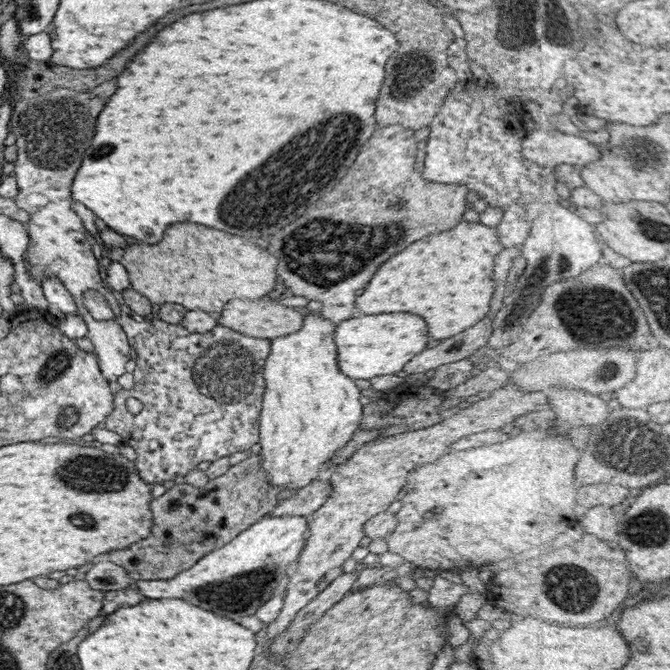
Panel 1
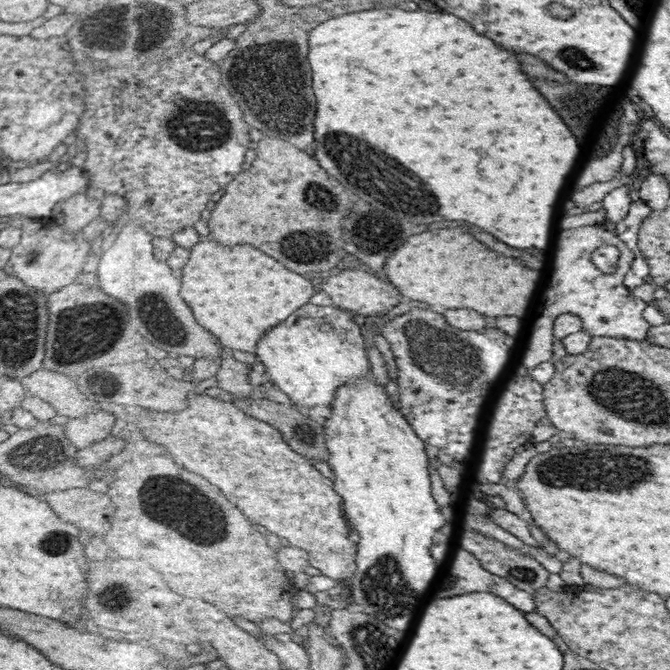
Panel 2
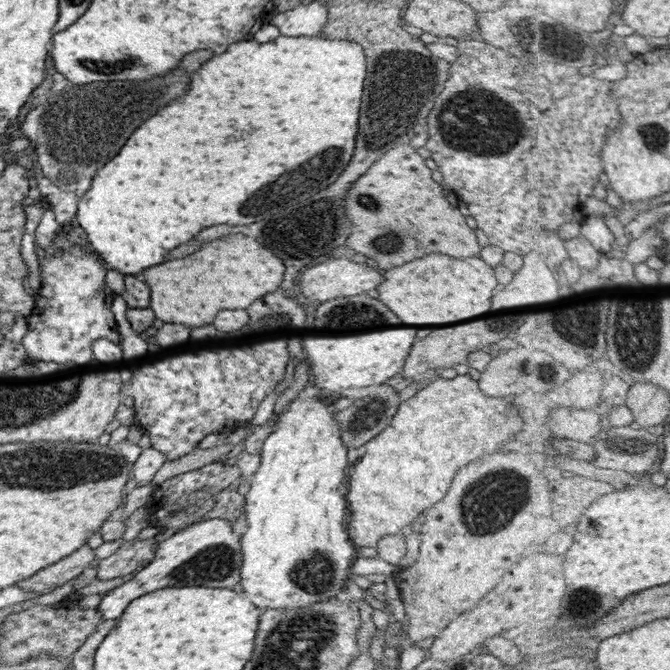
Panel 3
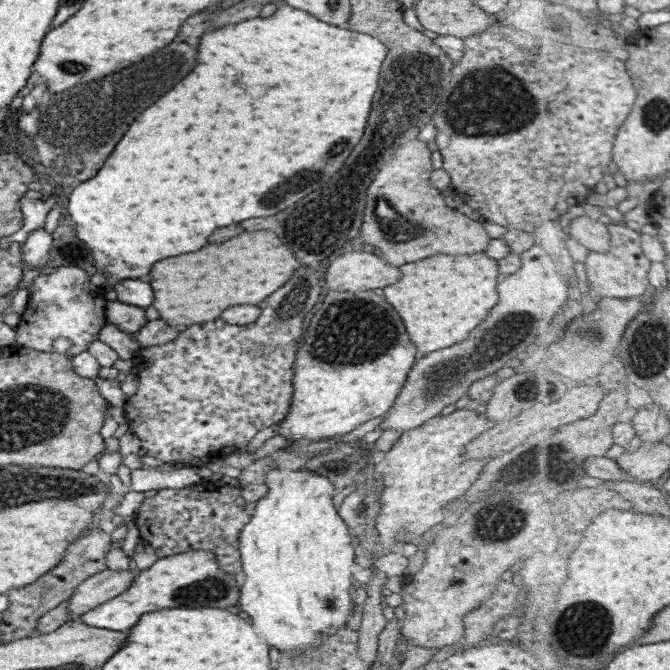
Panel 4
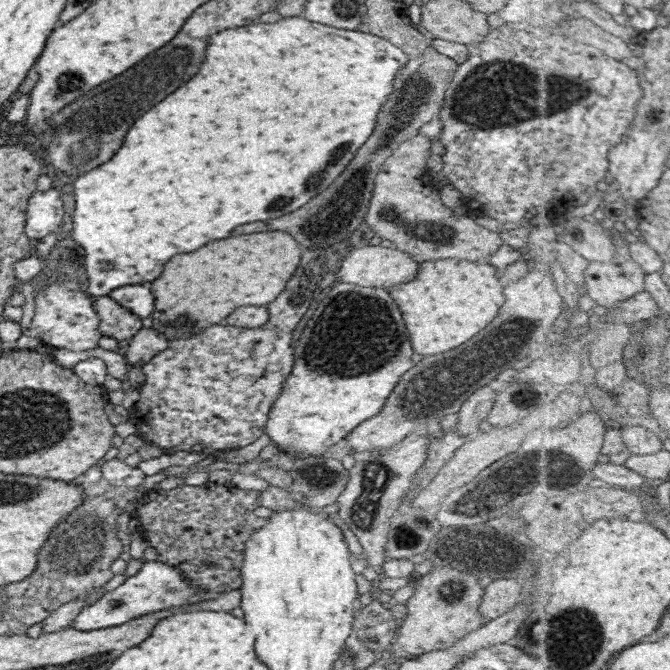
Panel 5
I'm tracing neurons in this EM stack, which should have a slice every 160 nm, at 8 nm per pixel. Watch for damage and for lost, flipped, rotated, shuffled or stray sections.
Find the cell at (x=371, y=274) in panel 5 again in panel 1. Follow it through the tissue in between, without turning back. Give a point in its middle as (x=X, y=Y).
(x=264, y=319)

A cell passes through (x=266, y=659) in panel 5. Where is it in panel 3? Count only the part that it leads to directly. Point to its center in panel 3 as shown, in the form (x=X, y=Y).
(x=294, y=547)

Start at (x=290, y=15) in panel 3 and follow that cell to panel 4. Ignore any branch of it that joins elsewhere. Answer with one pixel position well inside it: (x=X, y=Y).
(x=327, y=0)

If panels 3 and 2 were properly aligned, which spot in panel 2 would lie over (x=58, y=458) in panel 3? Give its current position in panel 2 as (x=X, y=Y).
(x=608, y=466)

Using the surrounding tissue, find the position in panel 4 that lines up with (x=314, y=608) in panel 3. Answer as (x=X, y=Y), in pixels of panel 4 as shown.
(x=318, y=624)

